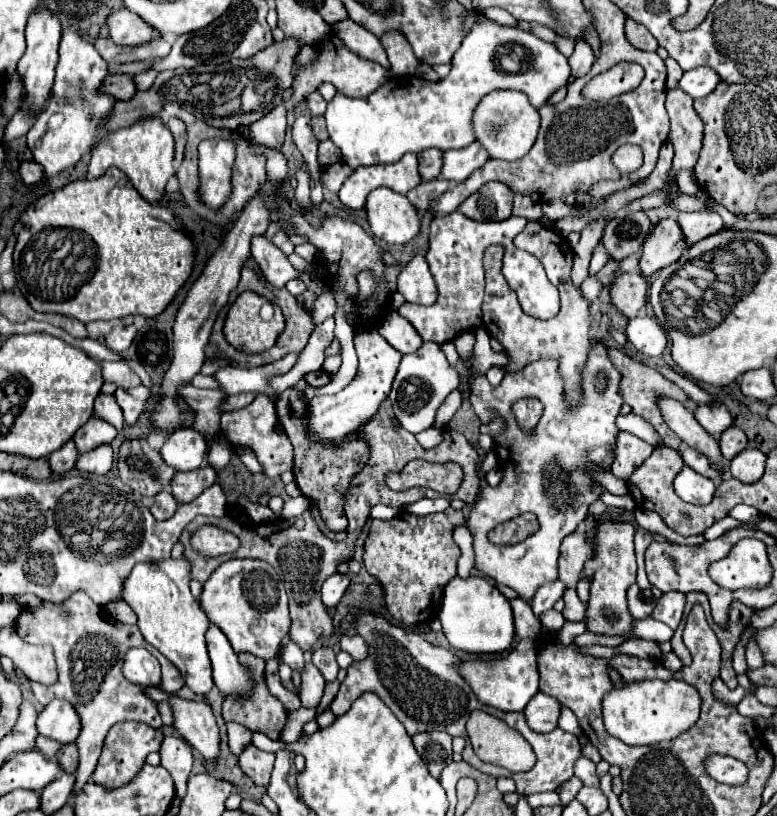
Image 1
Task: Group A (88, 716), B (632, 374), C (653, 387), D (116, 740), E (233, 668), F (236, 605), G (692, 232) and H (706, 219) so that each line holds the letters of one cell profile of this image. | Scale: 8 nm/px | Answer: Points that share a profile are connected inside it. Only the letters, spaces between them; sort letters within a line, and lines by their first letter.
A
B C
D
E
F
G H

